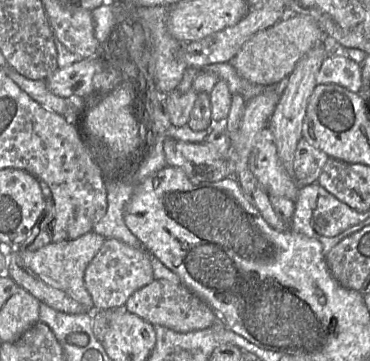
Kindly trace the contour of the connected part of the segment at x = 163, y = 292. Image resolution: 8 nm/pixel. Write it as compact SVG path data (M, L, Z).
M154 279L148 285L135 291L128 298L124 309L154 326L164 326L179 333L210 328L219 317L215 310L202 298L190 291L183 283L176 285L159 279Z

